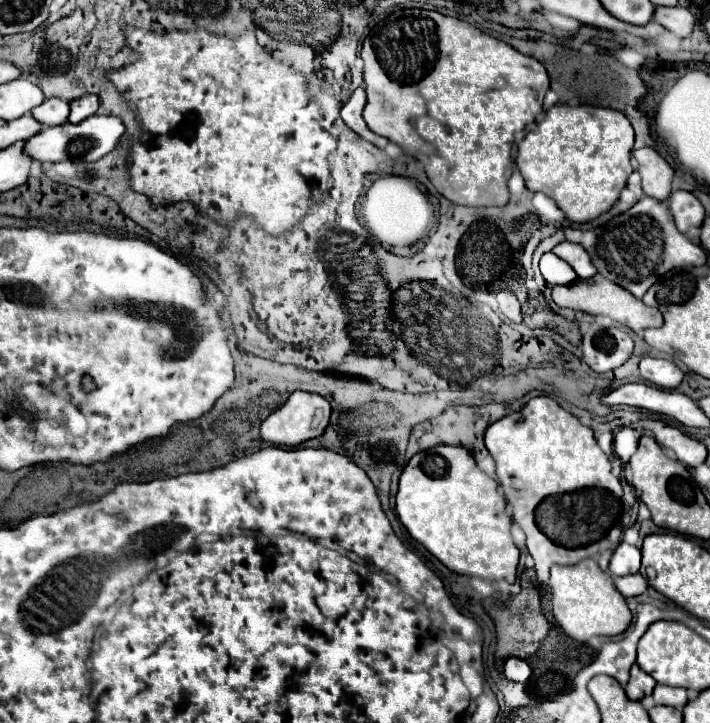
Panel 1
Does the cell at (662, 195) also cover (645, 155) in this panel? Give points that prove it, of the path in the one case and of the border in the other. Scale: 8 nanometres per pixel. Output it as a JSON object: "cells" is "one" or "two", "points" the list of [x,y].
{"cells":"one","points":[[651,175]]}

